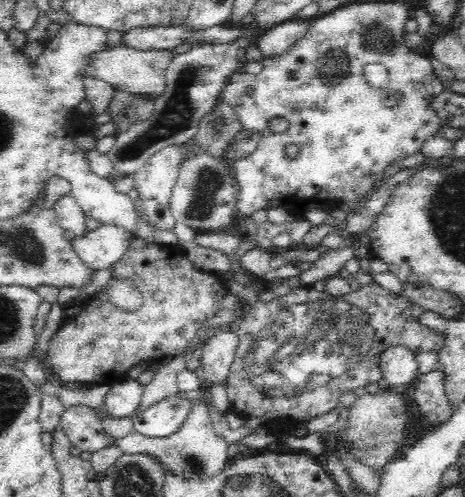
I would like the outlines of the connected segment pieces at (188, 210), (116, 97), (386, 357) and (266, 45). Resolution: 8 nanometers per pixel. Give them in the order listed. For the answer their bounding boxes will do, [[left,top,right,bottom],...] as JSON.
[[170,152,238,233],[107,90,156,138],[380,346,418,386],[256,19,311,58]]

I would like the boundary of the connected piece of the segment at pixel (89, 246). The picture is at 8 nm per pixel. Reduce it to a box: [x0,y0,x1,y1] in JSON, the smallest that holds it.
[71,224,134,270]

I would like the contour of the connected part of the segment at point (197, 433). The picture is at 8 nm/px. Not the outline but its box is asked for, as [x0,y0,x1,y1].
[115,400,229,481]

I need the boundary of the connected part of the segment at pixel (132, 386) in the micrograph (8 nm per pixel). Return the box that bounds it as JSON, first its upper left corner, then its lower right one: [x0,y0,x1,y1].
[104,376,144,419]

